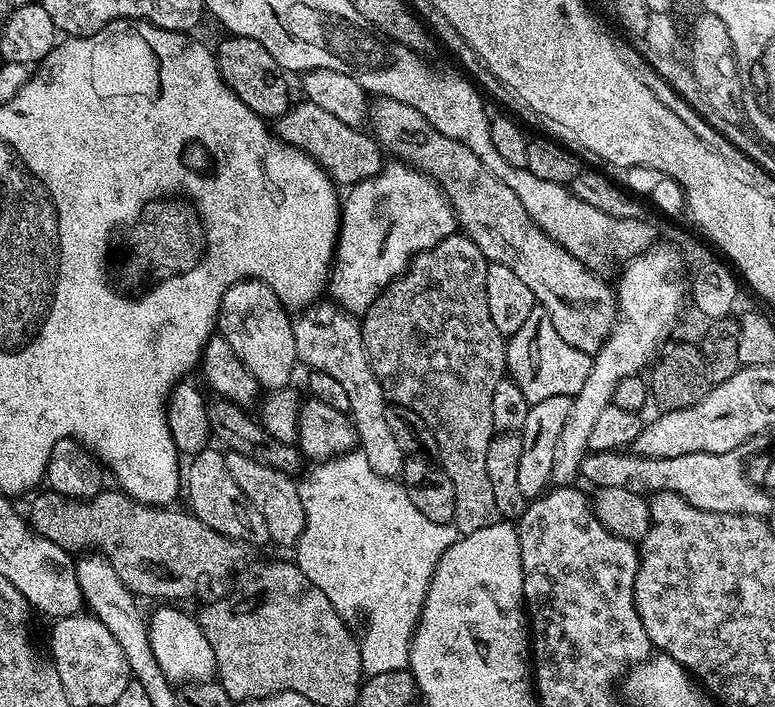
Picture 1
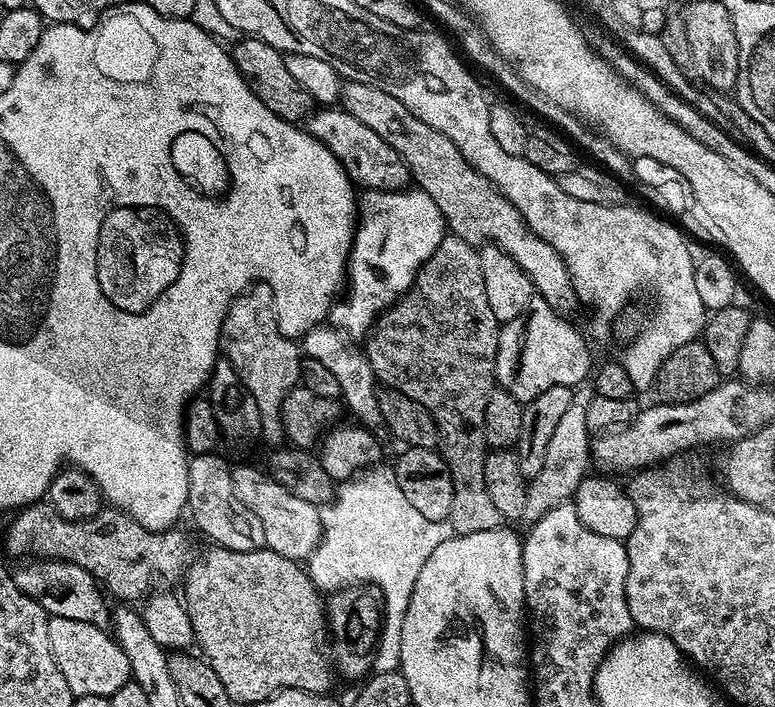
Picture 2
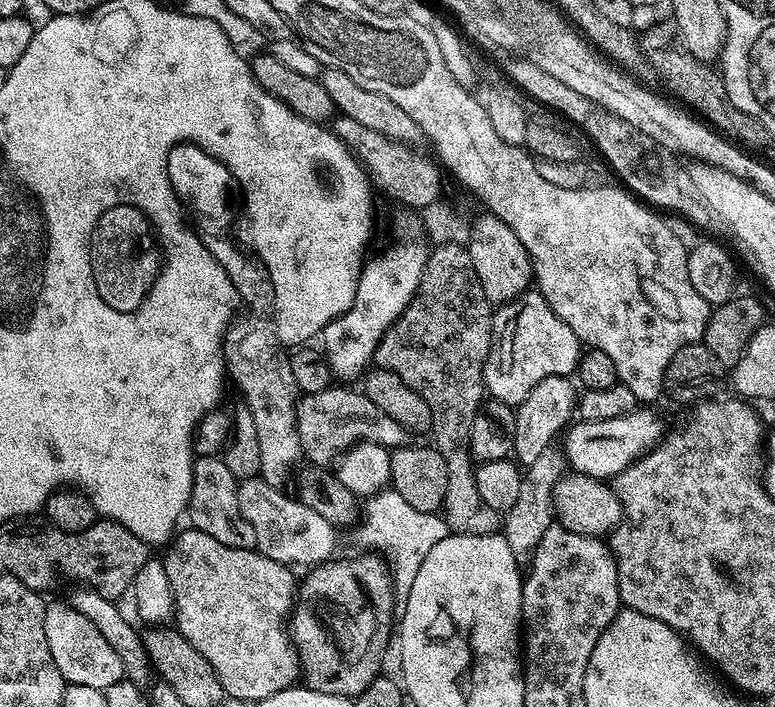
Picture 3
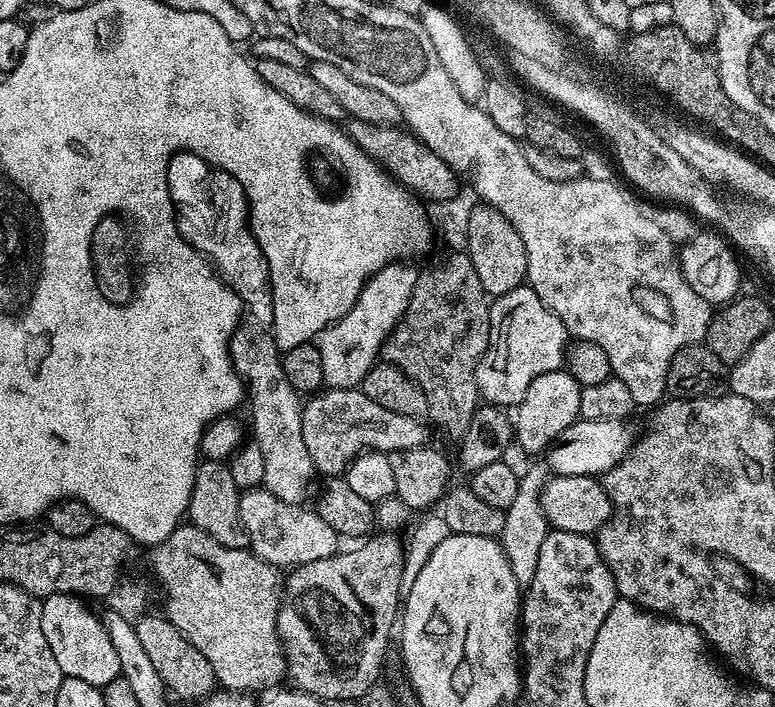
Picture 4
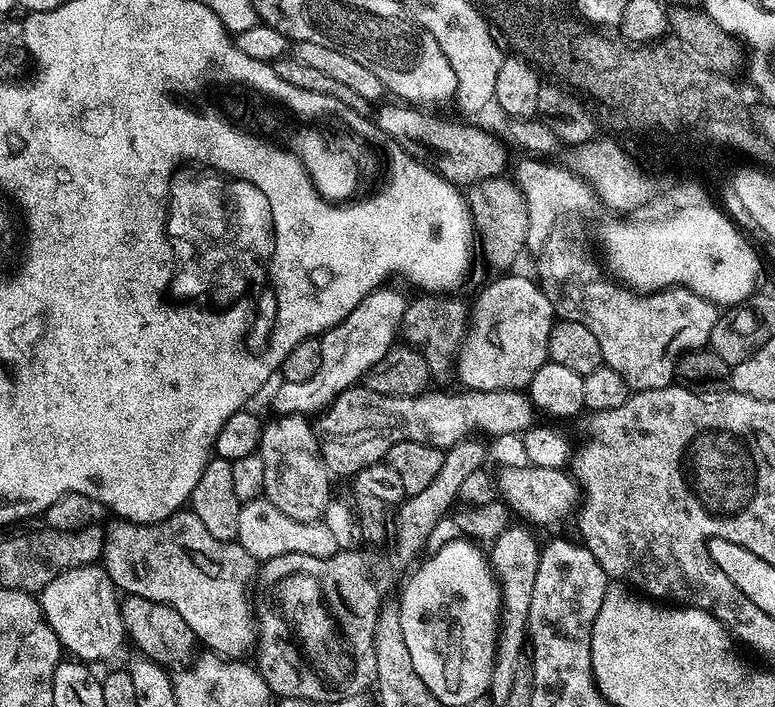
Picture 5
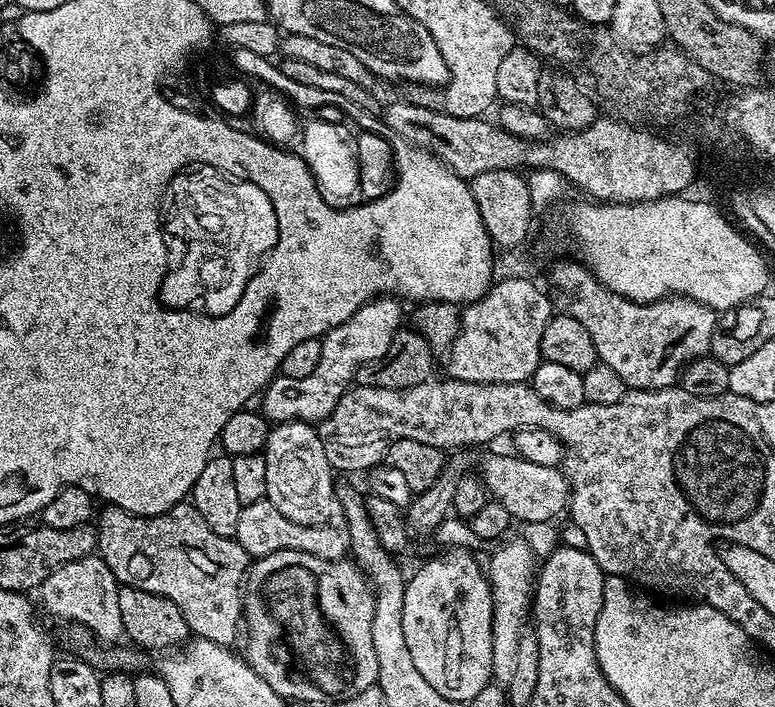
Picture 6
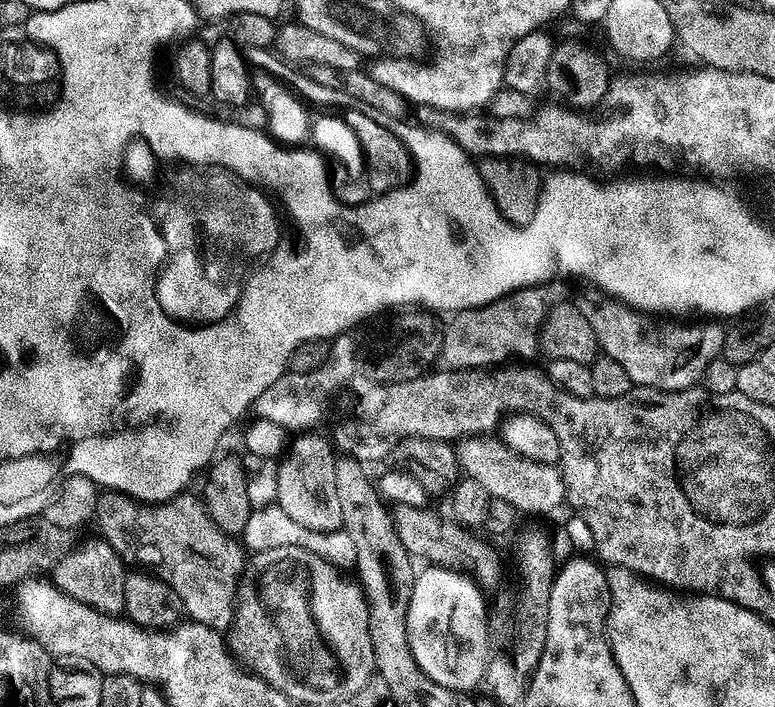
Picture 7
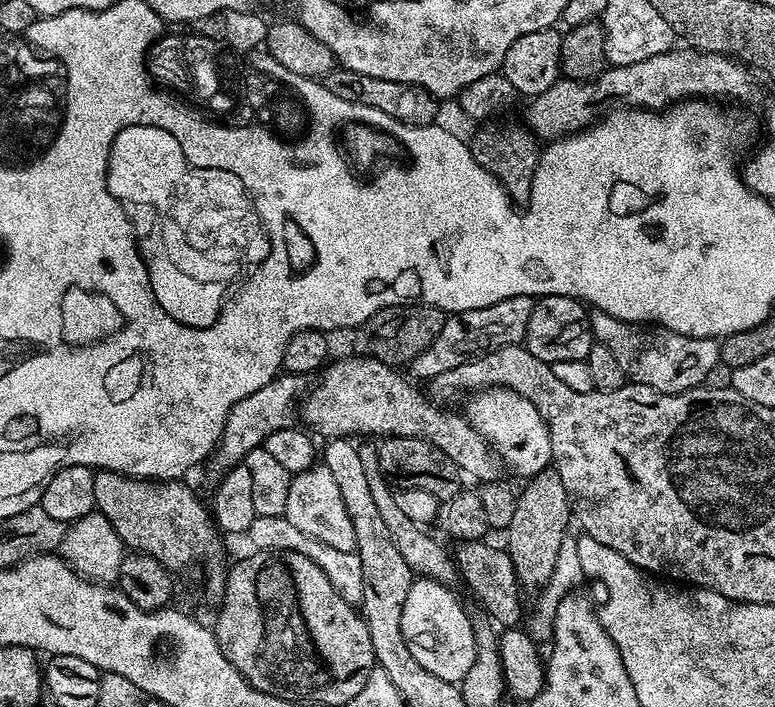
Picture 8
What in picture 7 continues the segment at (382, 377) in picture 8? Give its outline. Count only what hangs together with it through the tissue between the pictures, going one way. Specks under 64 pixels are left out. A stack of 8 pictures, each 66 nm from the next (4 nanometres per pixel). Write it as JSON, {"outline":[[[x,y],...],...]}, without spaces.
{"outline":[[[495,435],[465,436],[455,445],[455,450],[461,473],[469,480],[477,480],[491,499],[510,502],[517,513],[552,512],[565,503],[564,480],[559,467],[522,458]]]}

